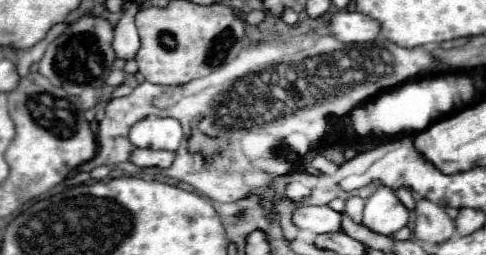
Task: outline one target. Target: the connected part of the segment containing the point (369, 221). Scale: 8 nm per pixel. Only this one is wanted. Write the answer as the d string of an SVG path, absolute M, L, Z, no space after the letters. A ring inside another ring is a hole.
M378 186L378 190L366 200L362 224L382 236L392 236L400 228L408 224L410 212L396 198L394 190L386 186Z

